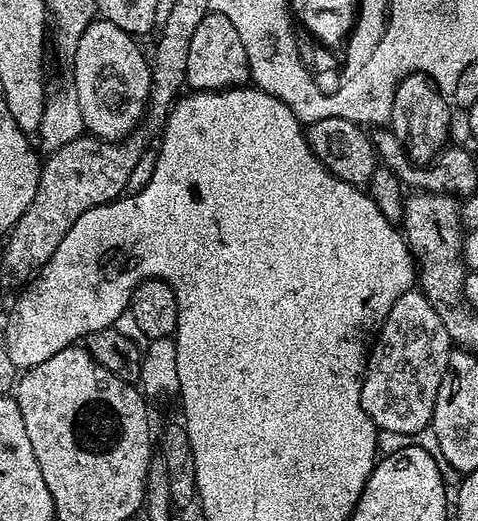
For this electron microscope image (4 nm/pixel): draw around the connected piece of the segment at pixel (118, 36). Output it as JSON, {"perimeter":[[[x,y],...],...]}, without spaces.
{"perimeter":[[[97,17],[83,29],[79,45],[75,45],[71,91],[79,101],[86,132],[102,141],[120,141],[126,135],[132,135],[146,118],[151,63],[137,43],[140,42],[119,29],[119,25]]]}

